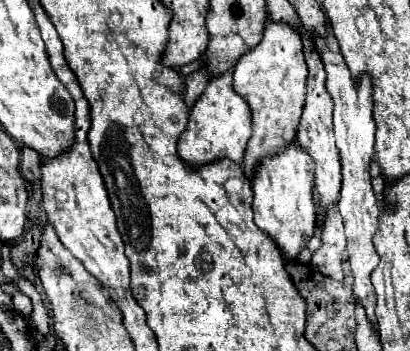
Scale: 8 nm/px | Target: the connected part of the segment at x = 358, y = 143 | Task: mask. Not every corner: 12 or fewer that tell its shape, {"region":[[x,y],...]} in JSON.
{"region":[[332,35],[316,45],[334,99],[340,213],[354,295],[374,321],[378,197],[372,83]]}

